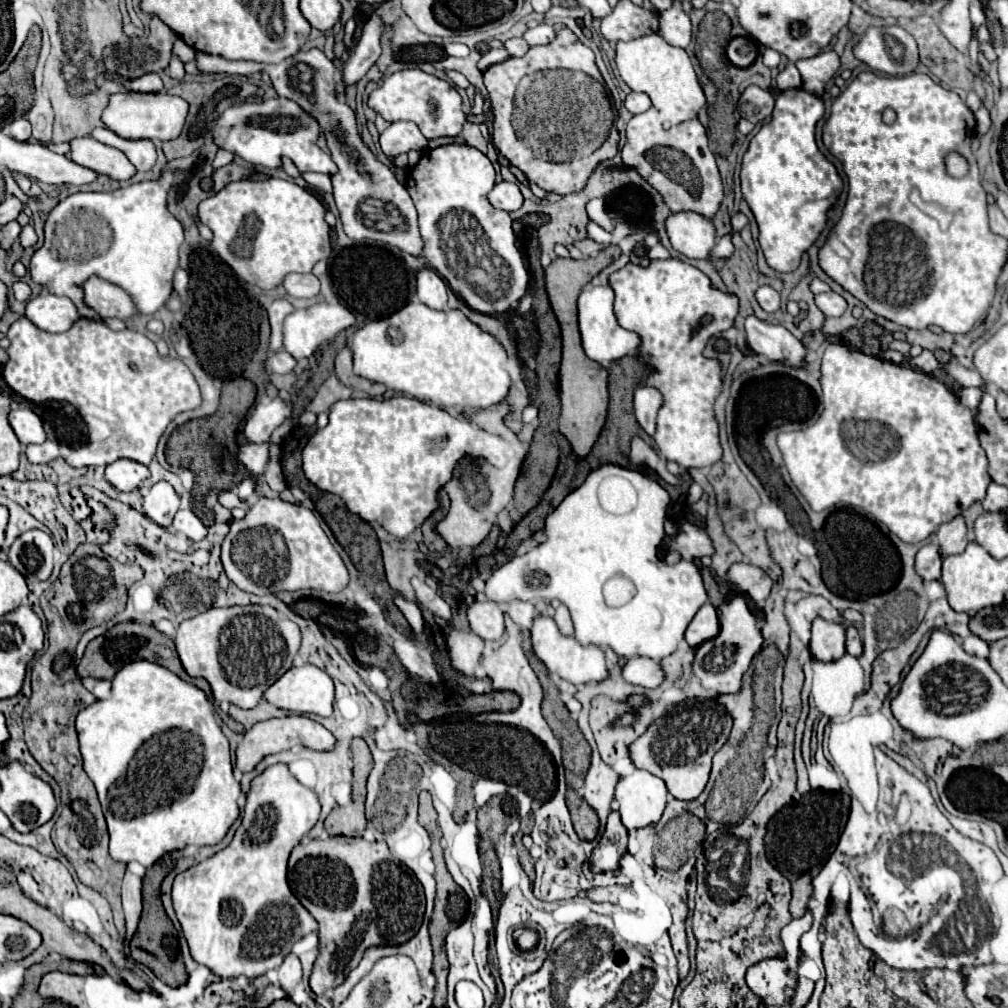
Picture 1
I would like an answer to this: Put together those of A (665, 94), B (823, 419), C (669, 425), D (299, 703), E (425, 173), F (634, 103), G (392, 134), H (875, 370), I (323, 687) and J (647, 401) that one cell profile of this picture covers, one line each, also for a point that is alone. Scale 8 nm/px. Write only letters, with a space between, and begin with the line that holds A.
A
B H
C
D I
E
F
G
J

